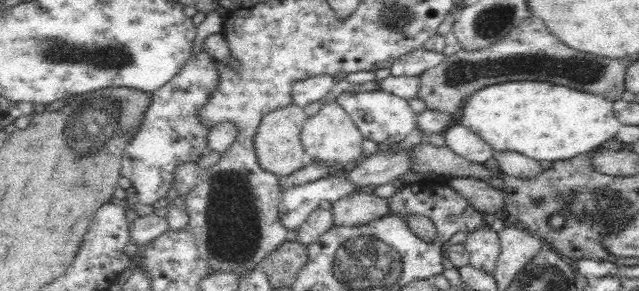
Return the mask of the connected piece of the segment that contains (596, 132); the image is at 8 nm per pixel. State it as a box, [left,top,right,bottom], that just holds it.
[460,81,622,161]

